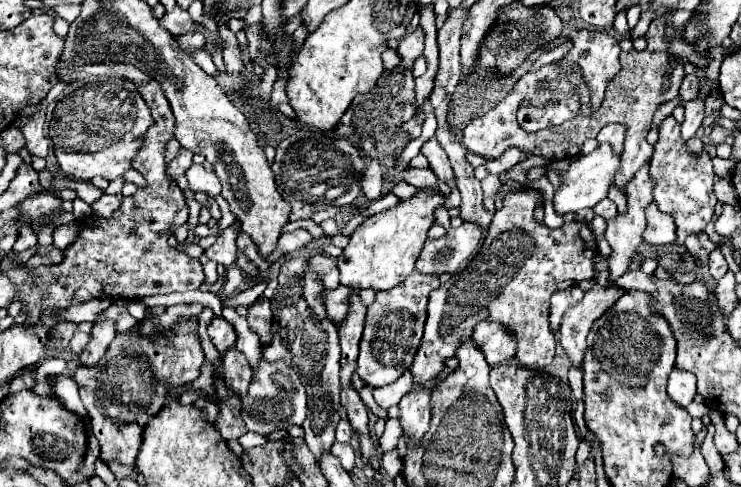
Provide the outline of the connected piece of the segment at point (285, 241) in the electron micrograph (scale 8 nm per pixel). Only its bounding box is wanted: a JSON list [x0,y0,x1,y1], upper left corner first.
[268,230,312,260]

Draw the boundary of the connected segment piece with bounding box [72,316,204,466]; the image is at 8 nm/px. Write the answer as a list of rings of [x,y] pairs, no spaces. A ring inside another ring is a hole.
[[[190,316],[190,320],[178,320],[170,328],[170,336],[158,334],[144,338],[138,334],[138,328],[132,328],[112,340],[104,360],[100,360],[96,368],[78,366],[74,370],[72,378],[80,388],[80,398],[88,410],[104,462],[118,458],[122,464],[134,466],[144,424],[164,408],[170,388],[196,380],[198,370],[204,364],[204,352],[196,328],[198,320],[194,316]]]

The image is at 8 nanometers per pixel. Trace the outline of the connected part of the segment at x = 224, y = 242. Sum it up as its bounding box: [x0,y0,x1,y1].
[204,224,240,266]

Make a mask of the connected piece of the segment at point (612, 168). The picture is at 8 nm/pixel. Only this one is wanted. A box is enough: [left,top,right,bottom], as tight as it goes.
[554,144,620,216]

